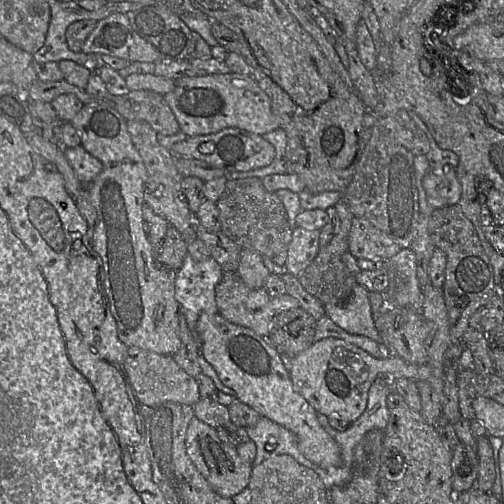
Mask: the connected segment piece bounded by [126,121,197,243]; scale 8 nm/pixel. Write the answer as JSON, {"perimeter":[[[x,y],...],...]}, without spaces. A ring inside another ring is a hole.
{"perimeter":[[[126,121],[127,130],[139,155],[141,156],[147,172],[144,184],[144,202],[153,211],[165,218],[174,226],[189,243],[197,238],[197,218],[189,208],[186,196],[183,193],[181,182],[183,176],[174,164],[174,157],[169,150],[157,142],[157,132],[145,121]]]}

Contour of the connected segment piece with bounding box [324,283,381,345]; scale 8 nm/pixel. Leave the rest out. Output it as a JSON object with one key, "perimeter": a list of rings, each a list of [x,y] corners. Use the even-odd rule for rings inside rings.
{"perimeter":[[[355,284],[349,299],[343,304],[325,304],[324,312],[337,326],[351,334],[366,336],[381,345],[381,337],[375,326],[368,291]]]}

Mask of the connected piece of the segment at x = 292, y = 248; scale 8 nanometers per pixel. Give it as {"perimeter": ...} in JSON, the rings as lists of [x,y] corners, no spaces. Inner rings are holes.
{"perimeter":[[[294,226],[284,270],[294,276],[299,276],[318,251],[319,230]]]}

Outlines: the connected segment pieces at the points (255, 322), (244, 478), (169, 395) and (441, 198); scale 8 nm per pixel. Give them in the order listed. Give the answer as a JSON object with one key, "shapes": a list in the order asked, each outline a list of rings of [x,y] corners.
{"shapes":[[[[224,273],[215,288],[218,313],[227,321],[266,337],[272,317],[265,287],[249,288],[236,273]]],[[[195,417],[187,430],[186,448],[195,467],[220,496],[232,498],[248,486],[253,465],[241,460],[235,447],[222,442],[215,428]]],[[[129,347],[125,368],[139,405],[151,407],[166,402],[194,405],[200,399],[196,379],[187,374],[172,356],[161,355],[138,347]]],[[[449,165],[443,168],[444,174],[436,175],[428,171],[422,180],[427,202],[433,209],[458,204],[461,197],[461,184],[456,169]]]]}

